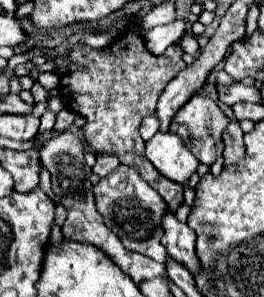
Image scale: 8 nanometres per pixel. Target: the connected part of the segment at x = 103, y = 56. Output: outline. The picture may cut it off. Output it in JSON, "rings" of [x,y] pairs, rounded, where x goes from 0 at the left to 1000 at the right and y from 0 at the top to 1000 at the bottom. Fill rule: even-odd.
{"rings":[[[485,88],[477,121],[462,114],[402,162],[341,162],[318,148],[280,155],[258,175],[258,195],[318,236],[235,249],[227,256],[227,323],[258,370],[303,384],[326,418],[311,431],[326,492],[356,519],[417,519],[447,525],[447,539],[477,559],[500,559],[606,660],[636,680],[644,714],[667,714],[697,680],[697,626],[621,599],[545,525],[545,471],[530,465],[530,418],[553,384],[583,384],[598,323],[636,290],[636,276],[705,229],[689,202],[697,168],[682,148],[636,155],[636,168],[606,189],[561,175],[545,128],[515,94]]]}

